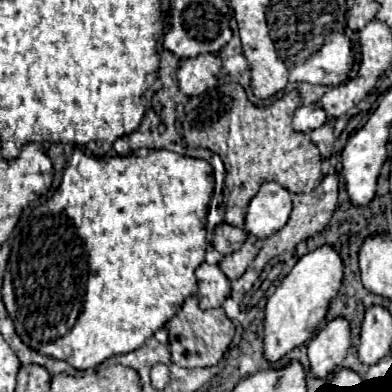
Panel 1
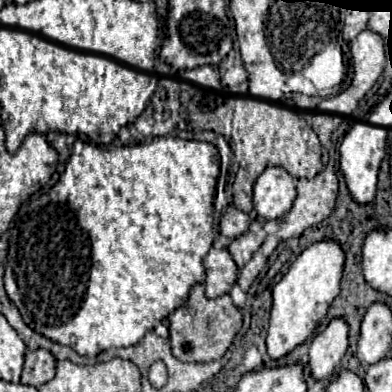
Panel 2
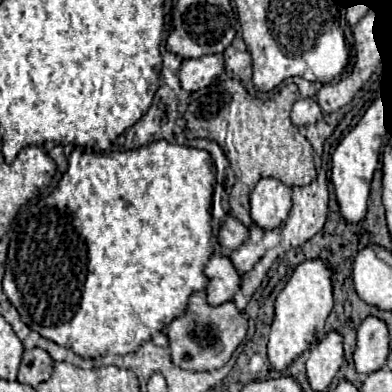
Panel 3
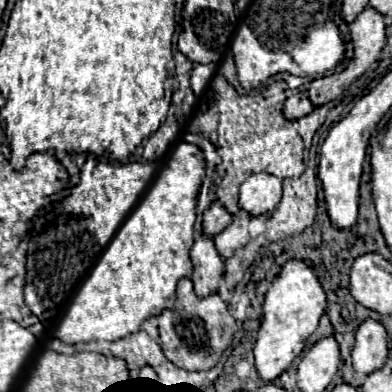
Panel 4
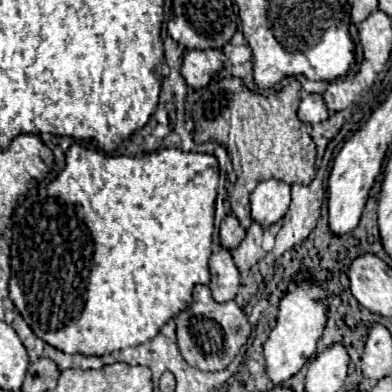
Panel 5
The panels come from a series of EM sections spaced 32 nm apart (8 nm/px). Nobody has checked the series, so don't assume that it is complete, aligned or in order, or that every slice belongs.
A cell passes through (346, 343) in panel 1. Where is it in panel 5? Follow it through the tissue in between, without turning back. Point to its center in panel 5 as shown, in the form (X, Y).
(326, 376)

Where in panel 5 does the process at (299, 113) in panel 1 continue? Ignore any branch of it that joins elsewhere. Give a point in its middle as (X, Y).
(313, 111)

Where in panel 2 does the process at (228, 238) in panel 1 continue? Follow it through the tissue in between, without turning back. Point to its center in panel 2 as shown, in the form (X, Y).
(233, 224)

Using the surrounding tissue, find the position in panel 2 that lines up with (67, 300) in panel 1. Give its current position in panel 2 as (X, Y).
(69, 290)

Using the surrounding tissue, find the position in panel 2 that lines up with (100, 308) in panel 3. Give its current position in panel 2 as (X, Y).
(104, 301)

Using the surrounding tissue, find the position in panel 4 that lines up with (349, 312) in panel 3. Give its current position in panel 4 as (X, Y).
(346, 313)

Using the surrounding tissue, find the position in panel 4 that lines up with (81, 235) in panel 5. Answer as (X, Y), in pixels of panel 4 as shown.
(92, 246)

